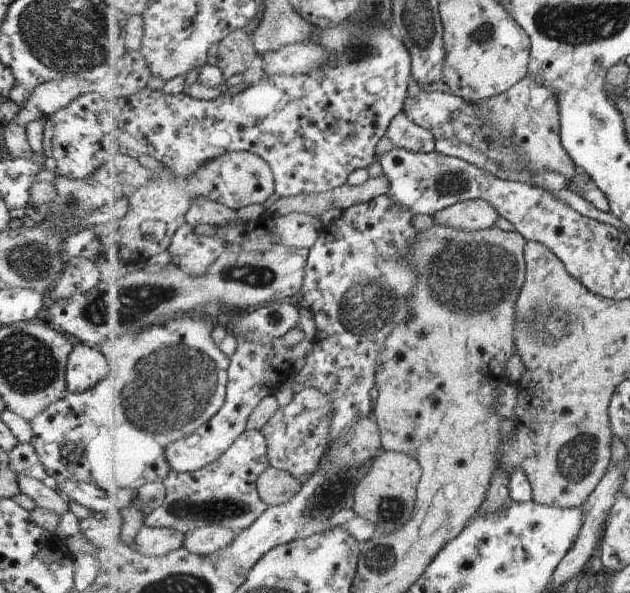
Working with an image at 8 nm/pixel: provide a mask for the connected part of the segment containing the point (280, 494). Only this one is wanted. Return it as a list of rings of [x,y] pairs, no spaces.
[[[270,466],[258,476],[256,486],[262,502],[273,507],[290,502],[300,492],[303,482],[291,472]]]

